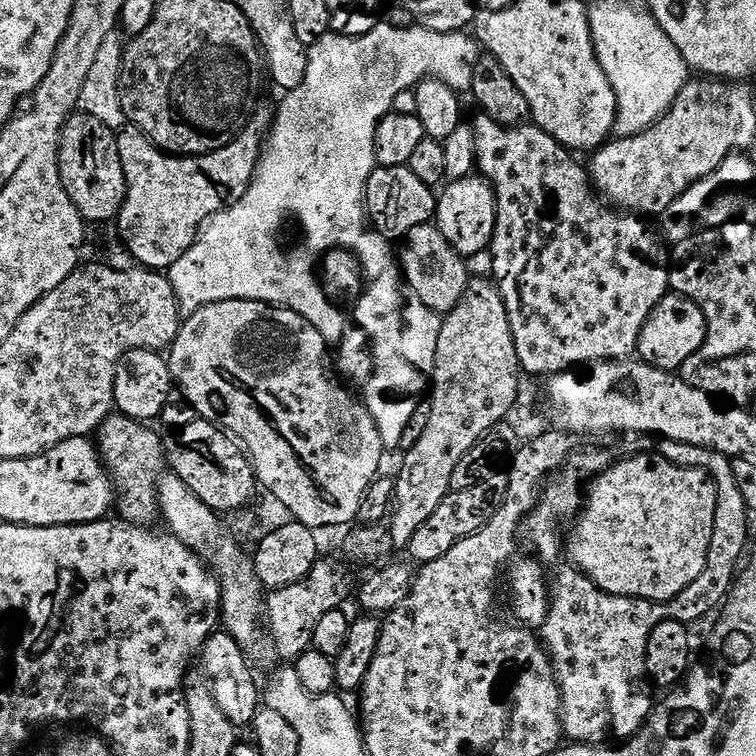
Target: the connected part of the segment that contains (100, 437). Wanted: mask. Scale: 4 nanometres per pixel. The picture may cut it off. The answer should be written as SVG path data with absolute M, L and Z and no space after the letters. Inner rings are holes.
M109 414L100 424L94 440L98 445L100 458L104 462L107 474L112 480L115 511L129 524L151 525L153 523L151 520L158 516L158 485L156 486L156 483L159 482L160 475L166 472L164 441L161 433L159 431L156 433L147 423L131 420L123 414Z

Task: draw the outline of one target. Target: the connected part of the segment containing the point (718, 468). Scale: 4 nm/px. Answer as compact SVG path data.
M710 458L712 460L705 461L704 466L708 469L714 482L717 486L716 496L716 514L714 518L714 531L712 541L710 542L710 554L707 555L706 568L698 576L698 578L686 586L686 589L682 590L681 594L676 595L673 599L668 600L666 603L653 604L650 600L633 600L629 601L625 597L612 596L602 591L592 580L587 578L579 578L580 580L556 580L551 581L550 584L550 608L549 614L547 614L547 620L540 629L540 640L545 648L545 651L549 655L549 660L552 662L552 669L555 672L555 679L560 688L560 700L561 700L561 713L565 716L565 733L568 733L574 737L577 741L590 740L592 736L598 736L605 732L606 729L612 727L616 732L628 732L627 734L635 734L644 727L647 719L652 714L654 707L654 699L652 700L652 692L648 689L650 687L650 677L647 670L647 642L651 634L651 630L658 624L664 621L678 621L685 626L693 625L693 622L698 620L699 617L705 616L710 609L718 610L724 600L727 599L728 593L731 591L731 587L735 581L735 577L738 572L736 568L744 550L744 546L748 540L748 519L750 519L750 513L748 507L745 504L745 498L742 496L742 492L738 487L738 482L735 481L735 460L731 458Z

